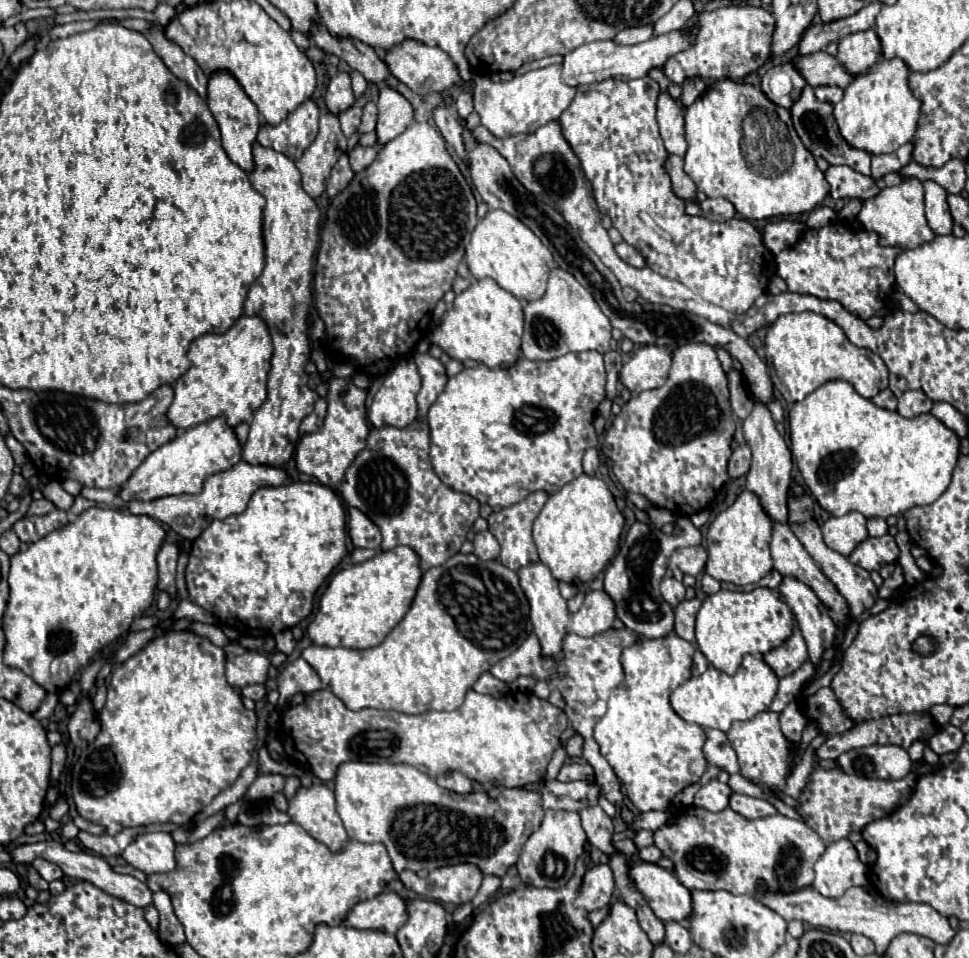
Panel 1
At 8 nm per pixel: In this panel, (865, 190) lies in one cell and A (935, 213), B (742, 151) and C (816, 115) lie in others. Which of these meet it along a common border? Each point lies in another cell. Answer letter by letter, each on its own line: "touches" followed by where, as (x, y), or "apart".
A: apart
B: touches (828, 183)
C: touches (851, 168)

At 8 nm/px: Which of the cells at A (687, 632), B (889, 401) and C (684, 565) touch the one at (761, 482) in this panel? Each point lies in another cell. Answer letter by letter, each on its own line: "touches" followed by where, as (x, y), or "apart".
A: apart
B: apart
C: apart

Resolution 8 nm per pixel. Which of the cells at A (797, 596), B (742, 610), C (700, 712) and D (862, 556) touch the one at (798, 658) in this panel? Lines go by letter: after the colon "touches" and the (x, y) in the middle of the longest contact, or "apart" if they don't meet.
A: touches (801, 632)
B: touches (783, 641)
C: touches (770, 667)
D: apart

